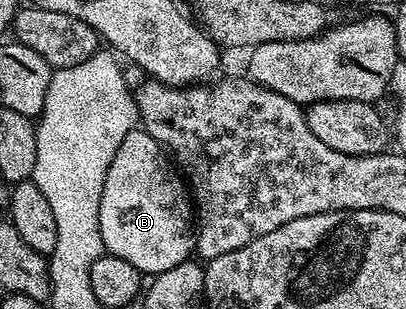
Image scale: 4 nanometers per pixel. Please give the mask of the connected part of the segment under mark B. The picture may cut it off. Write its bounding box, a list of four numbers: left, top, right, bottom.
[98,126,196,274]

